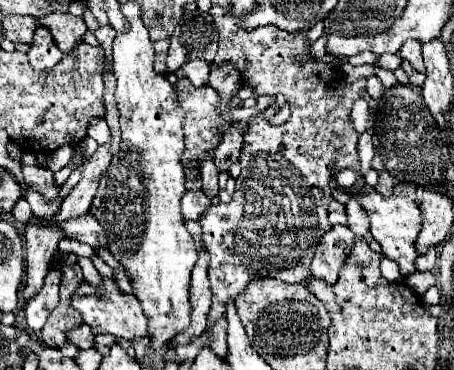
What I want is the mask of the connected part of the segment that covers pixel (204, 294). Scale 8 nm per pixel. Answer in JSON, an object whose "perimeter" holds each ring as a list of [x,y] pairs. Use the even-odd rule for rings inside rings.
{"perimeter":[[[204,248],[198,250],[198,262],[192,270],[192,282],[190,282],[190,304],[192,304],[192,320],[190,328],[182,334],[178,334],[172,342],[170,348],[176,348],[180,344],[188,344],[192,338],[200,336],[204,328],[208,326],[208,310],[210,310],[210,282],[208,282],[208,254],[204,254]]]}

